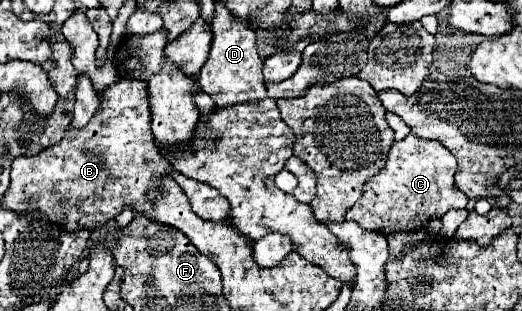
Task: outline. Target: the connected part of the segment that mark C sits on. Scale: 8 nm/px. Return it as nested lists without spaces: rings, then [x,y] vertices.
[[[410,134],[402,142],[392,144],[386,166],[368,180],[362,198],[346,212],[346,220],[354,220],[362,228],[380,234],[426,228],[432,218],[442,218],[452,208],[466,208],[468,198],[456,188],[454,172],[456,160],[448,148]]]

